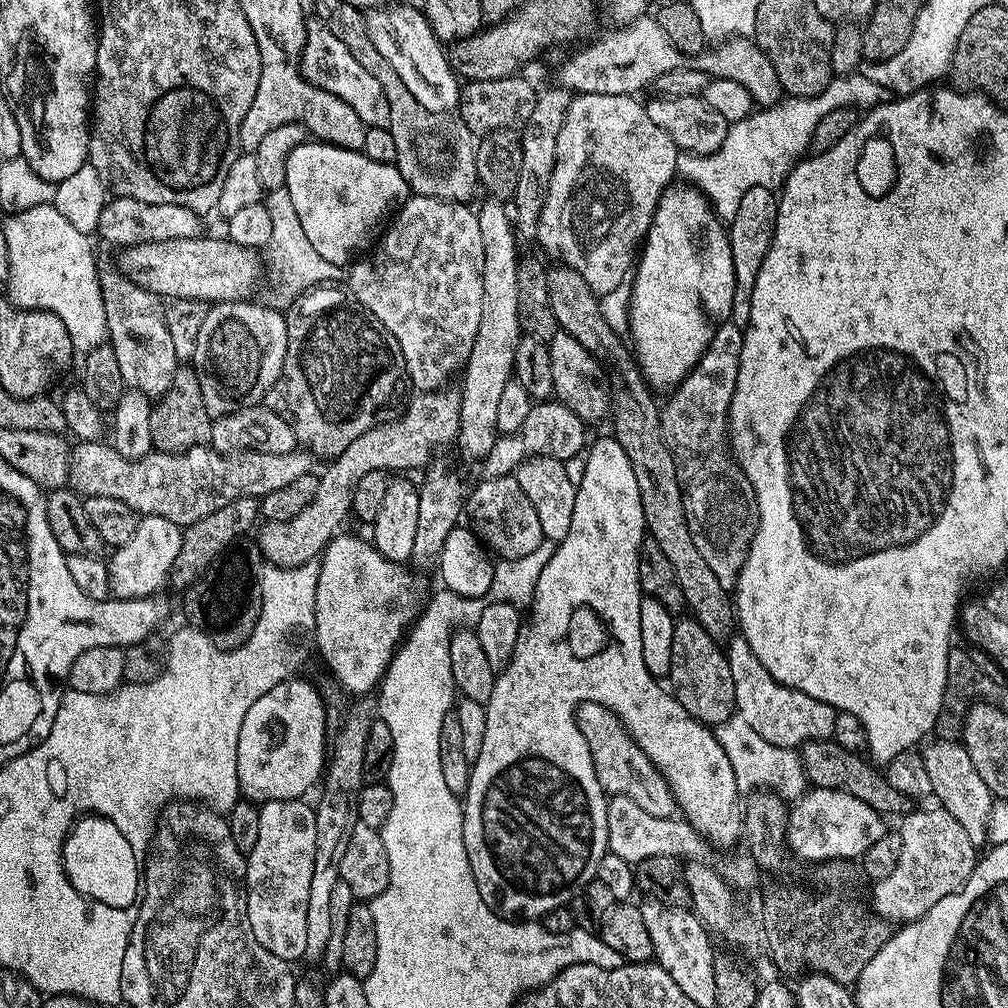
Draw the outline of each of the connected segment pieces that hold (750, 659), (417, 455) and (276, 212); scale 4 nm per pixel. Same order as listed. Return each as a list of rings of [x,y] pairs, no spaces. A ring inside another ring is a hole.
[[[733,635],[727,641],[726,655],[730,662],[730,674],[734,674],[734,694],[736,695],[737,713],[746,719],[768,742],[774,746],[799,749],[811,740],[831,740],[835,730],[837,711],[802,690],[788,688],[768,673],[766,666],[752,652],[743,635]]]
[[[424,392],[424,400],[417,400],[414,396],[411,398],[416,401],[416,404],[408,400],[408,403],[412,406],[412,412],[405,408],[408,416],[401,412],[396,417],[400,424],[397,424],[395,420],[388,421],[391,425],[390,428],[383,428],[381,424],[377,424],[380,432],[373,432],[370,429],[366,430],[366,434],[358,434],[358,438],[354,438],[354,442],[350,442],[350,446],[346,446],[346,450],[342,450],[342,454],[335,456],[329,463],[332,465],[320,476],[318,494],[314,496],[314,502],[310,502],[310,506],[306,506],[306,510],[302,510],[302,514],[298,514],[286,522],[270,520],[259,525],[260,555],[264,560],[268,559],[267,563],[269,565],[277,568],[297,568],[299,564],[315,561],[328,547],[333,536],[341,531],[340,523],[346,518],[349,519],[354,502],[354,486],[358,486],[358,481],[366,474],[370,474],[370,470],[382,470],[389,474],[404,474],[408,472],[404,464],[414,464],[418,470],[423,469],[433,459],[434,453],[432,451],[439,444],[451,445],[455,441],[456,437],[452,435],[452,432],[458,435],[460,430],[460,419],[456,417],[457,400],[444,400],[444,396],[437,396],[435,392]]]
[[[288,187],[271,189],[265,204],[274,221],[270,253],[272,252],[274,259],[280,260],[280,268],[284,271],[284,285],[276,292],[278,299],[292,302],[296,297],[303,296],[305,292],[317,286],[345,279],[345,265],[326,262],[326,258],[322,258],[322,254],[318,254],[318,250],[310,246],[310,238],[306,238],[306,230],[302,230],[302,222],[298,222],[298,210],[294,210],[294,202],[290,199]]]

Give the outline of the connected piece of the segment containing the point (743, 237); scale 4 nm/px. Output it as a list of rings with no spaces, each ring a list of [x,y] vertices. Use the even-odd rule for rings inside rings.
[[[754,187],[742,194],[738,202],[737,213],[728,222],[727,234],[731,246],[731,262],[735,274],[734,302],[731,303],[729,323],[739,328],[747,328],[750,318],[750,302],[752,301],[754,283],[757,281],[758,270],[769,252],[776,228],[776,213],[779,212],[779,201],[775,191],[766,187]]]

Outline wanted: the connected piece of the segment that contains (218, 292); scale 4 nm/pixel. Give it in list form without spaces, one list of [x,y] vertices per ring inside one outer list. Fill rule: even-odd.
[[[207,234],[166,242],[129,244],[123,252],[123,271],[143,288],[149,288],[158,298],[169,296],[172,302],[248,300],[264,276],[264,264],[257,249],[238,246],[238,242],[227,238],[211,240]]]

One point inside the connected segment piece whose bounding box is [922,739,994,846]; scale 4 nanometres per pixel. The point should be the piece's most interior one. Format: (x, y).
(958, 788)

